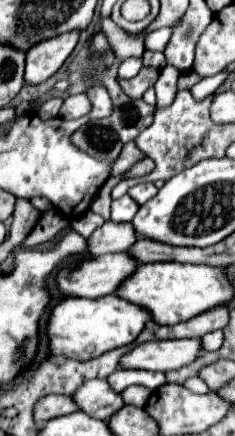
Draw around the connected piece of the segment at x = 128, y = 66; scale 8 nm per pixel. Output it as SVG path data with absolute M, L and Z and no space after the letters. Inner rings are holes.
M127 58L121 66L119 66L119 70L117 70L117 76L121 76L121 78L133 78L133 76L137 76L137 72L141 70L141 58Z

